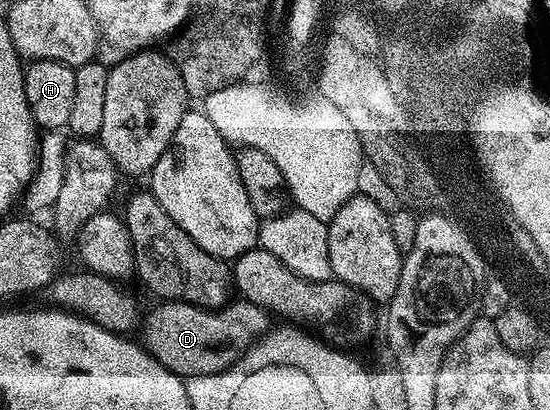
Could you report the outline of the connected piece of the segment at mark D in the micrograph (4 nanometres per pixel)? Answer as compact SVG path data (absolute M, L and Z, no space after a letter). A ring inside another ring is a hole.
M241 298L213 310L185 302L162 302L159 305L147 316L145 313L140 324L140 340L156 362L183 378L211 376L224 371L268 331L268 313Z

